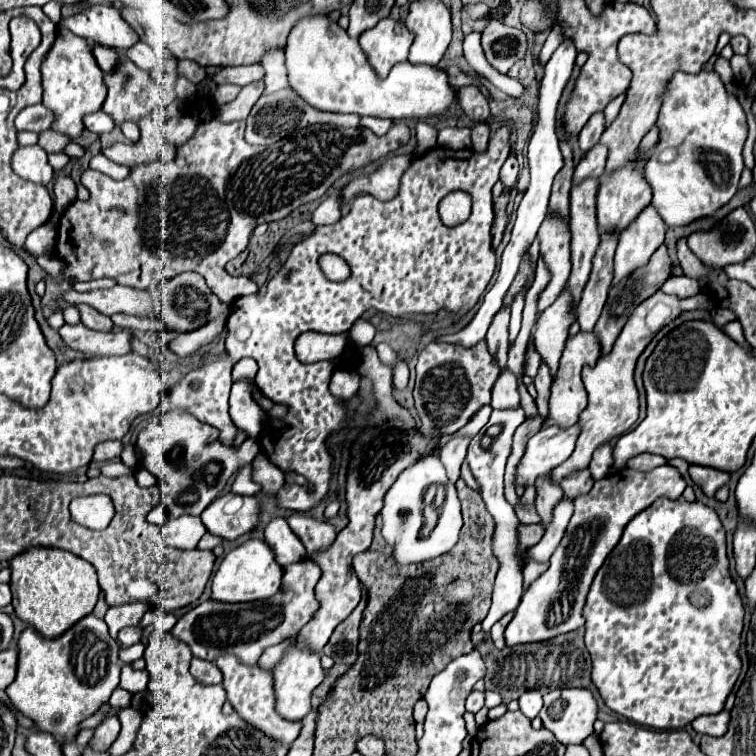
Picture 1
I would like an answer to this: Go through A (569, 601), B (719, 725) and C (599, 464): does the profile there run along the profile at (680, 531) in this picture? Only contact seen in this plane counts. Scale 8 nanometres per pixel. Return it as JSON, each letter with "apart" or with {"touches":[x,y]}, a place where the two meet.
{"A":{"touches":[615,546]},"B":{"touches":[706,714]},"C":"apart"}

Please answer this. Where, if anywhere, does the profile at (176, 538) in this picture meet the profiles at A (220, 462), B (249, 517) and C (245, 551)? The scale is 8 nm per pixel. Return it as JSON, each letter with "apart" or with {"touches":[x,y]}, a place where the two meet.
{"A":{"touches":[188,514]},"B":{"touches":[203,523]},"C":"apart"}

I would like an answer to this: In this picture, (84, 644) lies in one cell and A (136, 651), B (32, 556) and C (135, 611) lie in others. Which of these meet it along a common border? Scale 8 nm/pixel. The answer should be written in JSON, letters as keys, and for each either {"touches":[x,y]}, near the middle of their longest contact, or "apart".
{"A":{"touches":[118,656]},"B":{"touches":[61,633]},"C":{"touches":[108,628]}}

